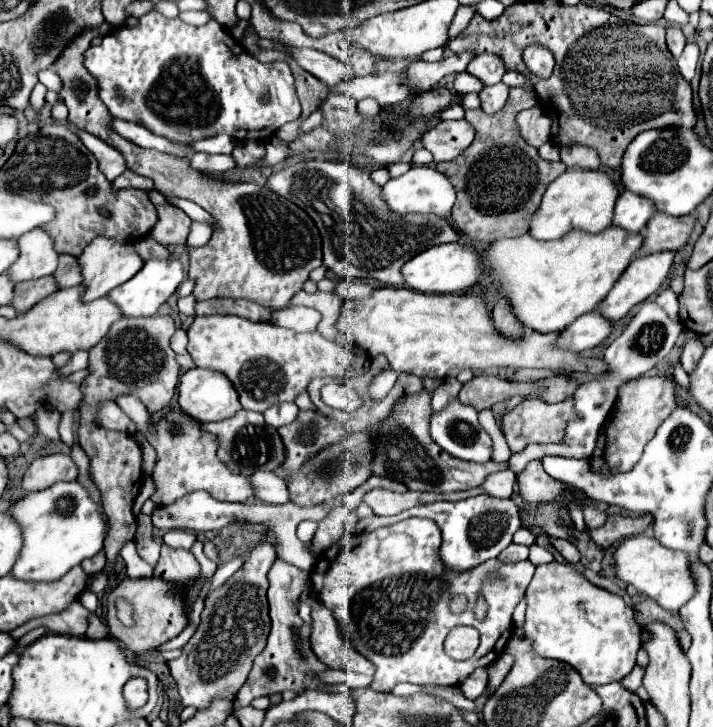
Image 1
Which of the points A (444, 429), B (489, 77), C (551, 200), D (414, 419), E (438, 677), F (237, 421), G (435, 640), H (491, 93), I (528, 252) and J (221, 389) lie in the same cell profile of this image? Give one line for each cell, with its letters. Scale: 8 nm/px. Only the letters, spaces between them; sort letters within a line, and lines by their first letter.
A
B
C
D
E G
F
H
I
J

